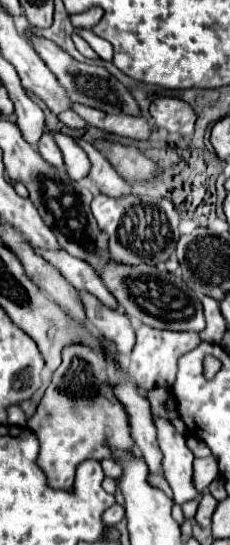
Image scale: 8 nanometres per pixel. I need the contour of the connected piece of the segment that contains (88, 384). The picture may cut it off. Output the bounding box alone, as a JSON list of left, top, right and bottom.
[28,346,136,490]

